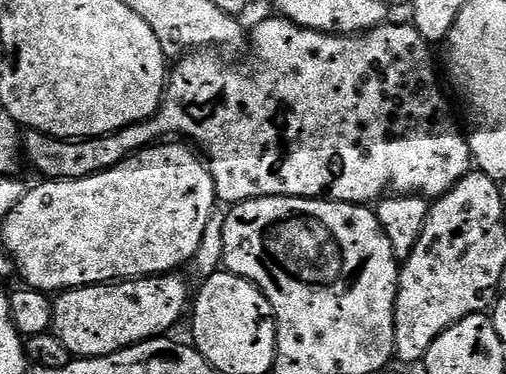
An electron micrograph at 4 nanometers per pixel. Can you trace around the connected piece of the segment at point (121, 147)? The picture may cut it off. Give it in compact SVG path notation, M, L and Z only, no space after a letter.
M273 16L265 22L257 24L250 30L250 46L252 42L252 62L245 66L231 66L224 62L223 53L212 48L205 48L195 52L188 52L179 59L177 66L171 67L168 81L164 87L164 98L160 101L160 108L154 118L146 122L136 122L133 126L127 126L116 130L113 134L103 134L100 138L82 138L79 140L65 140L52 138L48 134L28 132L22 138L22 154L36 170L41 170L43 177L48 180L62 178L85 178L91 174L97 174L103 170L109 170L120 165L121 162L131 158L133 154L139 154L157 140L167 139L169 136L179 136L189 143L198 147L199 153L210 163L210 169L214 176L214 188L216 197L221 203L235 204L245 202L251 198L324 198L327 196L334 202L355 202L357 204L375 204L389 193L388 186L393 186L395 193L400 196L423 195L429 200L435 200L447 194L458 180L473 173L474 163L470 144L465 131L460 131L456 118L452 115L452 106L448 103L446 95L440 91L440 78L436 75L436 66L432 63L433 47L417 32L415 26L392 26L385 24L375 26L373 30L354 35L324 34L321 30L307 30L298 24L294 24L288 18Z

